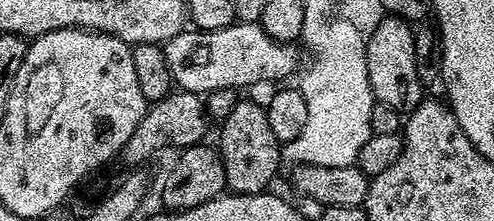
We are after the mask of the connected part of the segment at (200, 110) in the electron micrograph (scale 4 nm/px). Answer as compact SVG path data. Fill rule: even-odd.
M182 89L172 90L161 101L150 104L146 113L141 117L137 129L133 129L133 137L124 145L121 159L128 163L128 168L139 169L144 166L146 159L154 157L158 151L166 147L182 149L193 147L204 142L207 135L207 123L209 124L208 111L204 100L193 91Z

